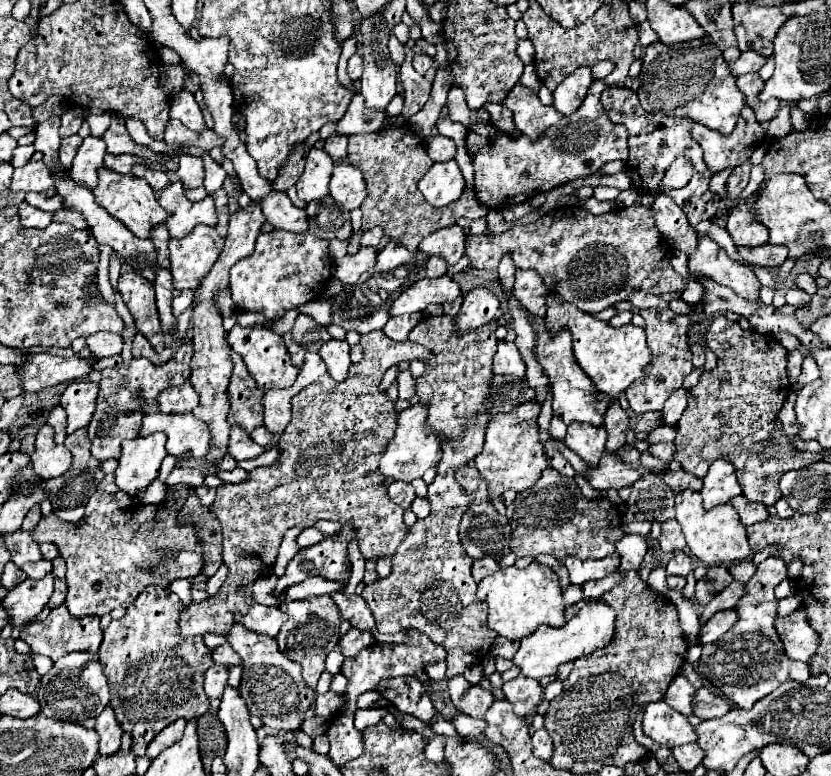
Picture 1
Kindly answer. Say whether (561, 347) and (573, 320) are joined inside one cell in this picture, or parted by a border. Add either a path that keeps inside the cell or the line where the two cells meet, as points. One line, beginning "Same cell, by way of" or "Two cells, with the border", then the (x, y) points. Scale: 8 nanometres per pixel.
Two cells, with the border (545, 318), (545, 327), (552, 334), (557, 334), (563, 329), (568, 329), (571, 332), (573, 353), (581, 369), (593, 380), (597, 389)

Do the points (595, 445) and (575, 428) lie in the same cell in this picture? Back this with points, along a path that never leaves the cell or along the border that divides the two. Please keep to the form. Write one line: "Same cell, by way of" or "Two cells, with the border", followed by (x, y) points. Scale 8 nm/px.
Same cell, by way of (587, 449)

